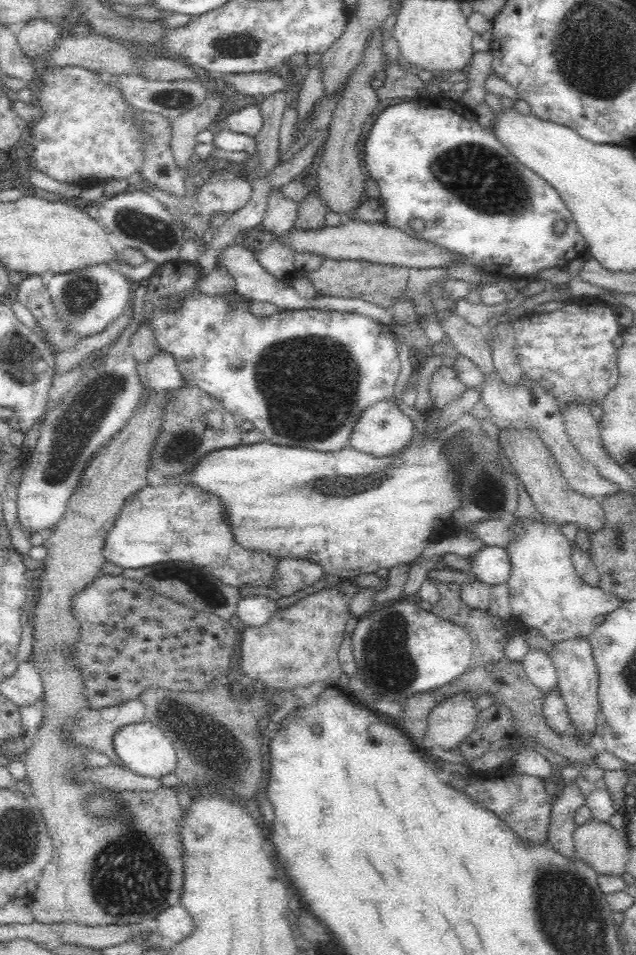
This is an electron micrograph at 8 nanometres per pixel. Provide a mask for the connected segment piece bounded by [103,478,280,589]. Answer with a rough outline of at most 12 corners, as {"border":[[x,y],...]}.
{"border":[[144,486],[106,535],[122,569],[202,566],[273,589],[280,557],[242,548],[219,496]]}

